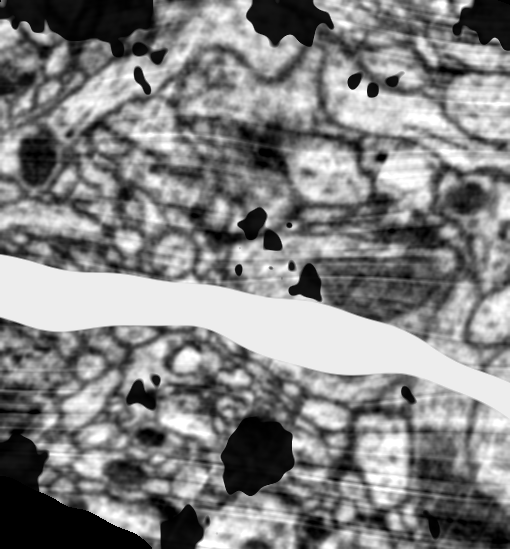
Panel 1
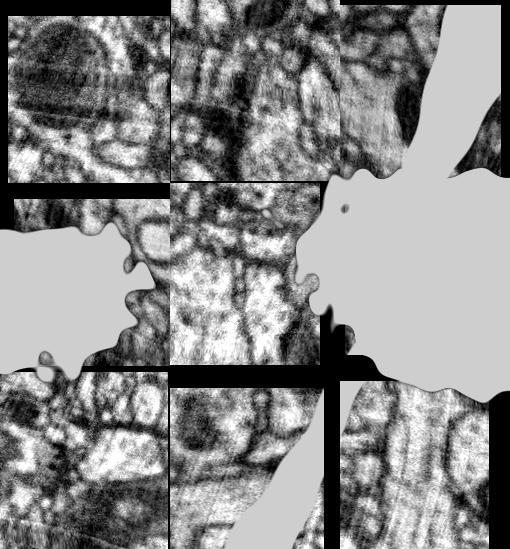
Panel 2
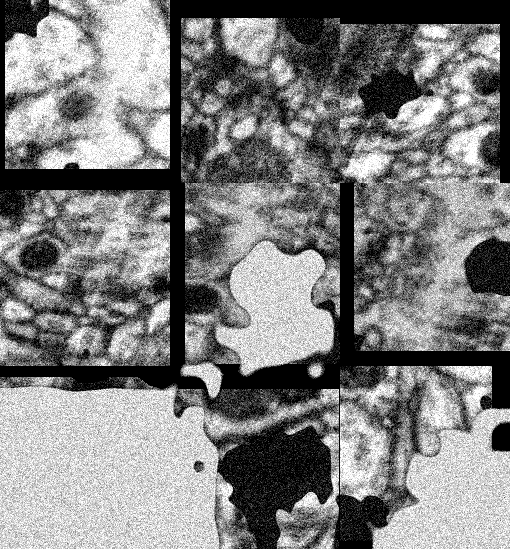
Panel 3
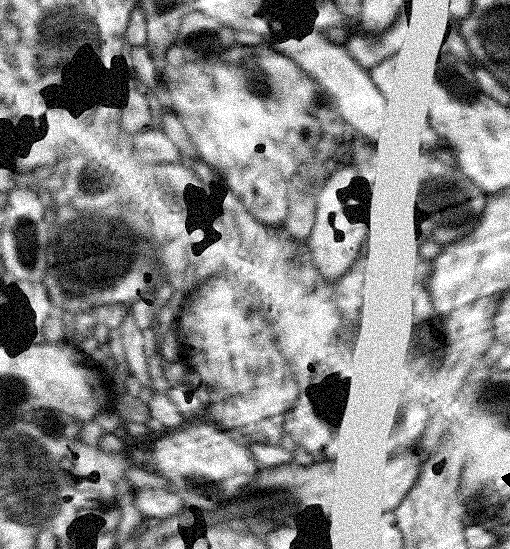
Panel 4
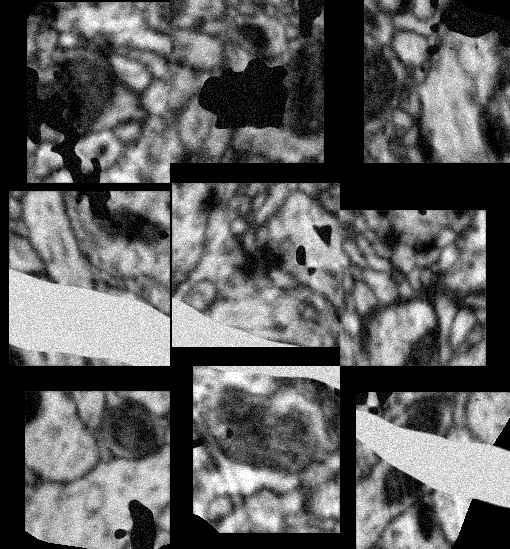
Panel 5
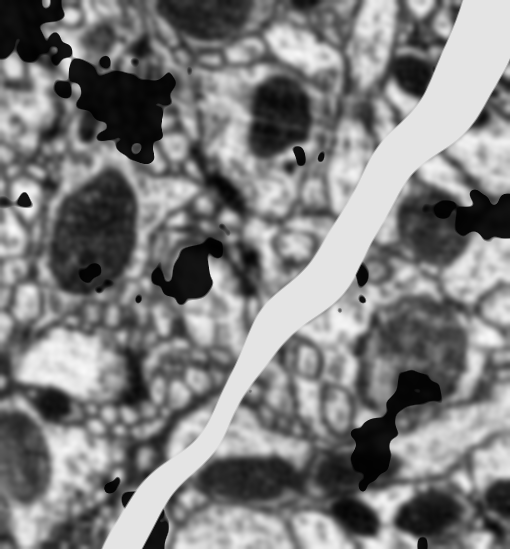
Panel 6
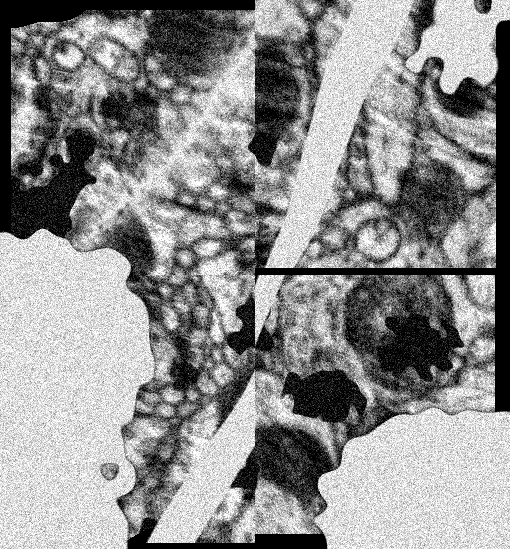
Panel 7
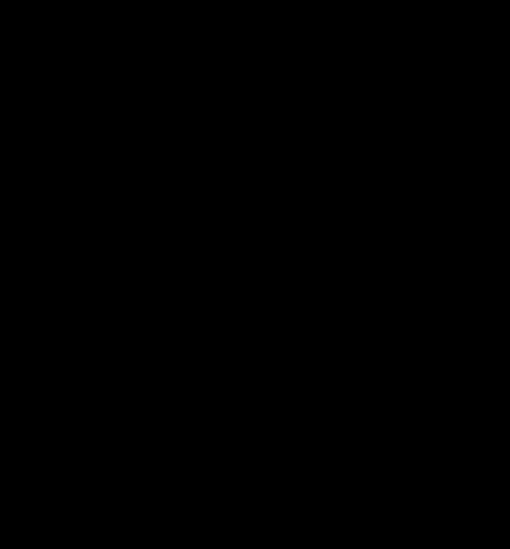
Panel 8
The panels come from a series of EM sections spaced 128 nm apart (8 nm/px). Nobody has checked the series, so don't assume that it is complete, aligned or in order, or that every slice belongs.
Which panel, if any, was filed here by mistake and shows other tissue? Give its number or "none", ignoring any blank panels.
none

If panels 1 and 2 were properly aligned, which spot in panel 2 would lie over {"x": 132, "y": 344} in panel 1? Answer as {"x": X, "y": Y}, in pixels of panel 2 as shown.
{"x": 152, "y": 169}

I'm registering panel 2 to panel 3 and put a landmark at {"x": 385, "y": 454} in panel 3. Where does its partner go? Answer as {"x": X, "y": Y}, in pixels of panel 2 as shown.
{"x": 213, "y": 443}

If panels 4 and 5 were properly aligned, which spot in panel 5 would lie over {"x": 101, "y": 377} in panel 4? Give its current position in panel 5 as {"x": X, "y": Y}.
{"x": 393, "y": 216}

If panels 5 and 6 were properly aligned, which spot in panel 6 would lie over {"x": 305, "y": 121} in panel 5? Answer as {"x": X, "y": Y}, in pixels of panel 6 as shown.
{"x": 117, "y": 241}

